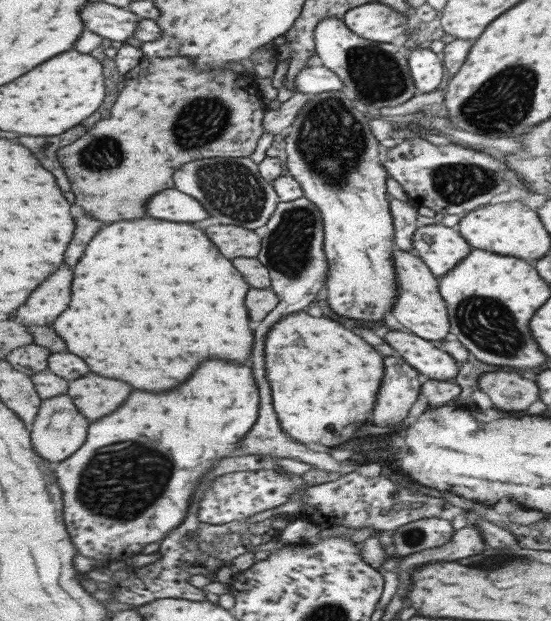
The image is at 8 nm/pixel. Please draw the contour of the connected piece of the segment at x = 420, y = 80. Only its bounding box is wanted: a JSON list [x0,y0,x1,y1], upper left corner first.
[410,48,445,92]

